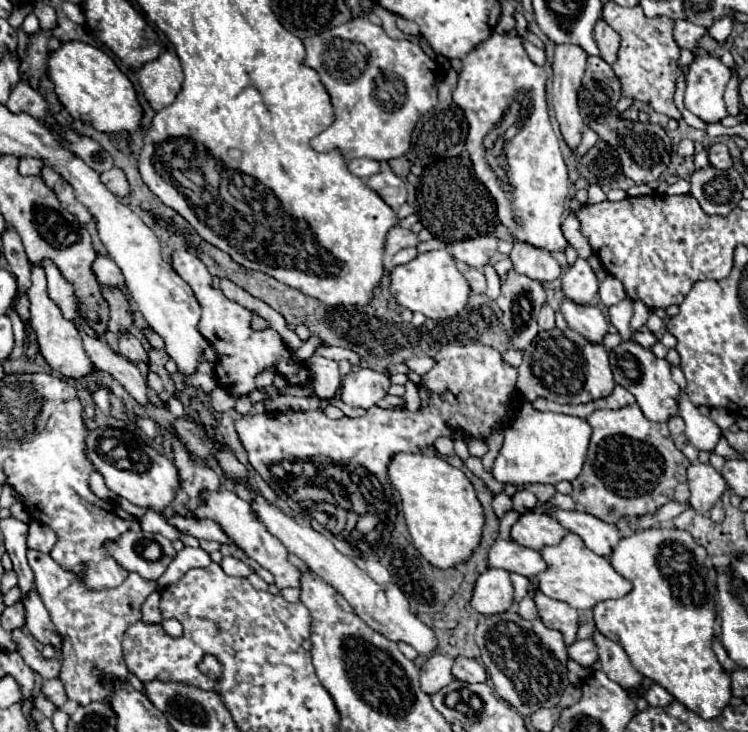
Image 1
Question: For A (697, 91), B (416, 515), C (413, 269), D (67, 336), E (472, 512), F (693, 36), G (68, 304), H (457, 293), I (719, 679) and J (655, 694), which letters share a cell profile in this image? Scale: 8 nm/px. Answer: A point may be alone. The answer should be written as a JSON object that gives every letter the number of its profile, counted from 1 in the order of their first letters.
{"A":1,"B":2,"C":3,"D":4,"E":2,"F":5,"G":6,"H":3,"I":7,"J":8}

